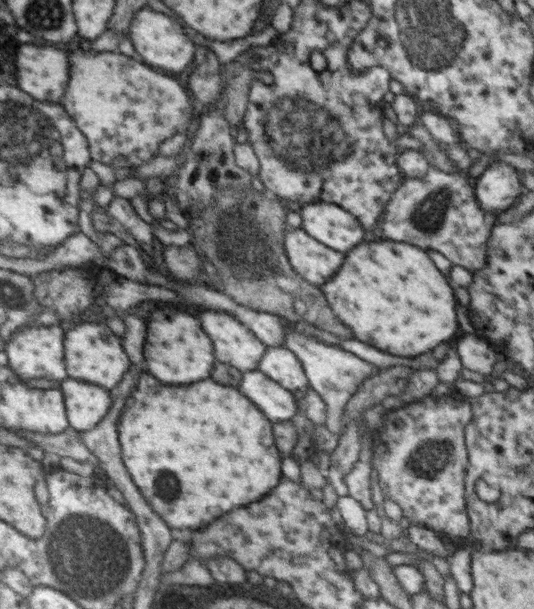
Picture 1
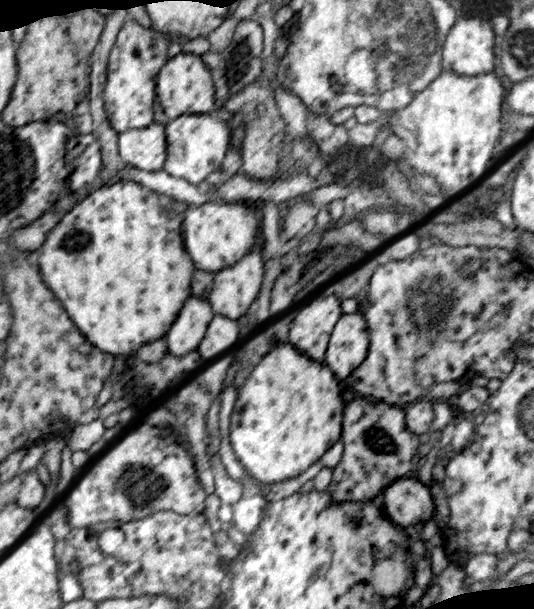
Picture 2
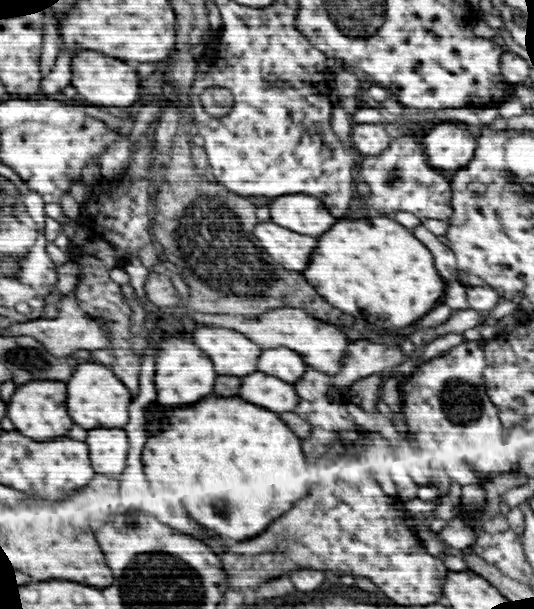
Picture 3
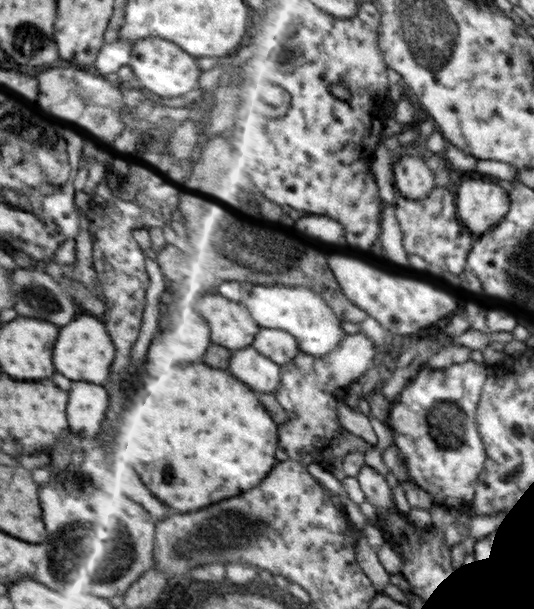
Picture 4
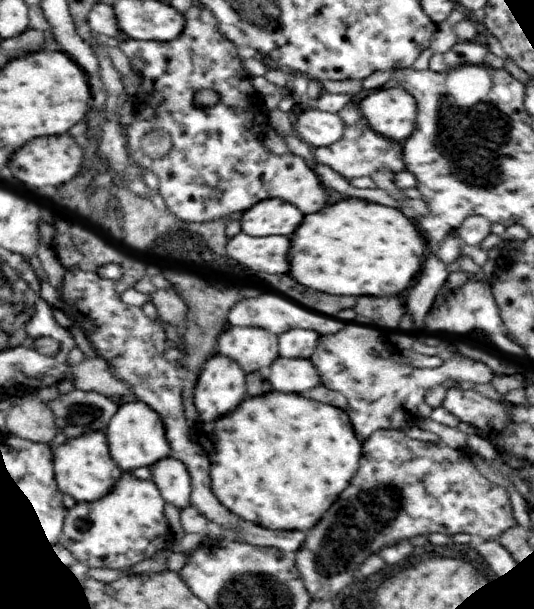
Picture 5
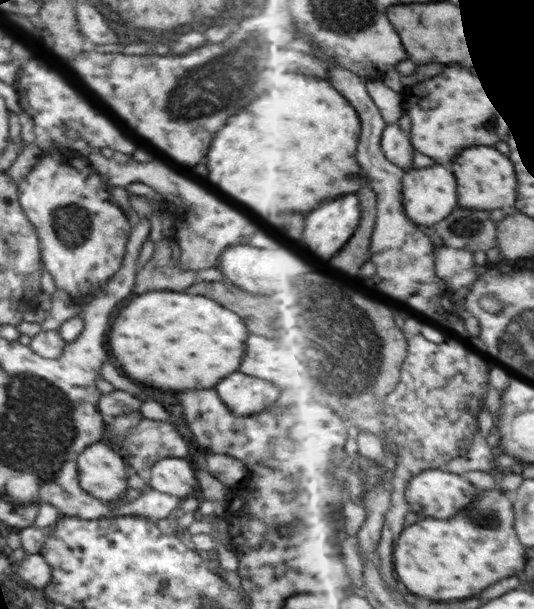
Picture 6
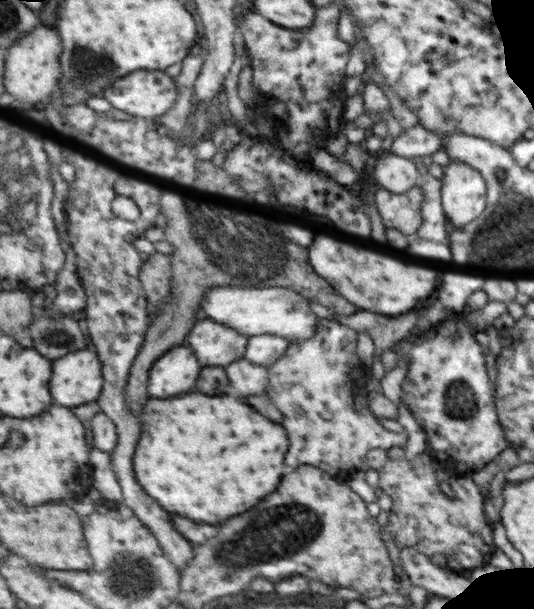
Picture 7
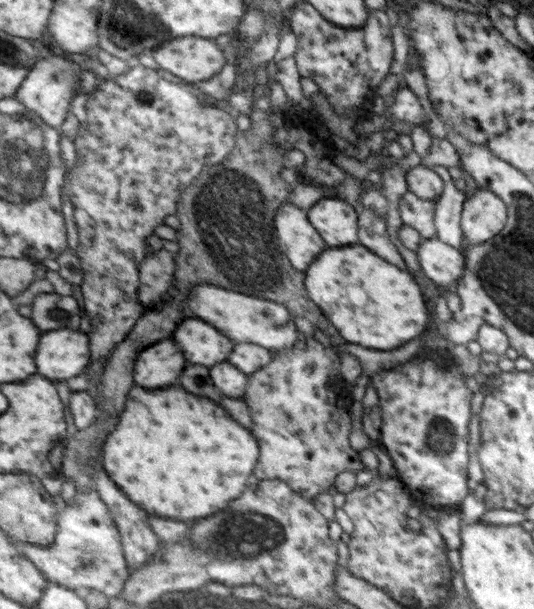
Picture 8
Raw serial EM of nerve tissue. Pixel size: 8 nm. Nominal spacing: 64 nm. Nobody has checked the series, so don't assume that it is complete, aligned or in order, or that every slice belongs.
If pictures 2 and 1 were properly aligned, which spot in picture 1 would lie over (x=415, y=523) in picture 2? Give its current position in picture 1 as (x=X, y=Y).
(x=514, y=189)

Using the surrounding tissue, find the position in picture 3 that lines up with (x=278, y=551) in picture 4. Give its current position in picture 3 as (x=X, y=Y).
(x=342, y=554)

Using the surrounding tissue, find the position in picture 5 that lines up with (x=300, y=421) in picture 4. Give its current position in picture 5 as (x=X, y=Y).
(x=364, y=392)

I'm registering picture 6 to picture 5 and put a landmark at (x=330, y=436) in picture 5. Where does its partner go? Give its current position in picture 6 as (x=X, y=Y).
(x=229, y=175)

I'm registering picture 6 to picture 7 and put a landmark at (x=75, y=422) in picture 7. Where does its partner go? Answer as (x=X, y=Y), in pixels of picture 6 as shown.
(x=426, y=151)

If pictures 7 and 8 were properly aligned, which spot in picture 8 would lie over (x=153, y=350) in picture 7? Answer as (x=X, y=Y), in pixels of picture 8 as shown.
(x=145, y=338)

